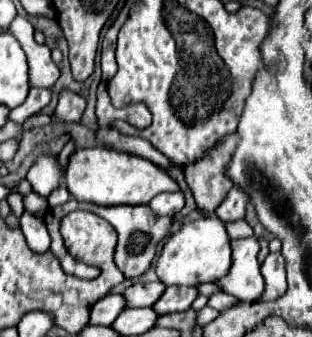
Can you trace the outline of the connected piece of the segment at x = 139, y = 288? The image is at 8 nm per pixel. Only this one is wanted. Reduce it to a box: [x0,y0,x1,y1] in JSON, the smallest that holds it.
[124,281,166,307]

